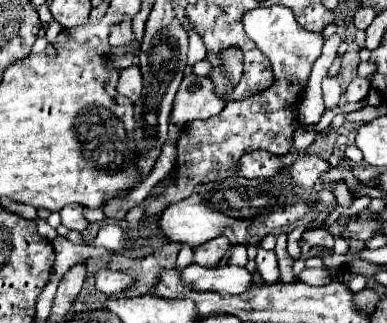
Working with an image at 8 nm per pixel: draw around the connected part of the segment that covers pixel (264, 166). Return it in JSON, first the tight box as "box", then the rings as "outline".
{"box":[236,151,284,181],"outline":[[[254,151],[252,155],[244,155],[244,159],[240,159],[236,175],[246,177],[246,179],[268,181],[276,177],[278,173],[282,173],[282,169],[284,169],[284,163],[274,153]]]}

